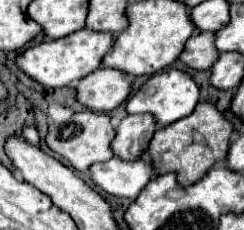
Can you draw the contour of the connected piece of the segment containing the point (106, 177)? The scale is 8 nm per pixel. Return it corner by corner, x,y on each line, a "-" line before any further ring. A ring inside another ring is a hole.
109,159
105,163
93,163
89,167
91,181
109,195
135,199
139,191
155,177
155,169
149,161
121,161

